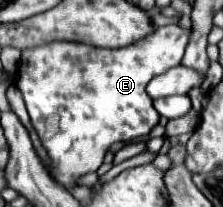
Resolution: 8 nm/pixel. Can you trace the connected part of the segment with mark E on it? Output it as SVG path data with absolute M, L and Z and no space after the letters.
M166 24L158 28L158 34L150 34L150 38L146 38L146 48L110 50L82 42L54 40L22 50L16 86L24 96L32 126L38 132L42 146L54 162L54 176L58 178L58 182L62 182L70 190L78 176L96 172L100 168L110 144L130 142L134 138L150 134L150 130L160 122L160 114L146 92L146 84L154 76L180 64L190 36L192 28Z

